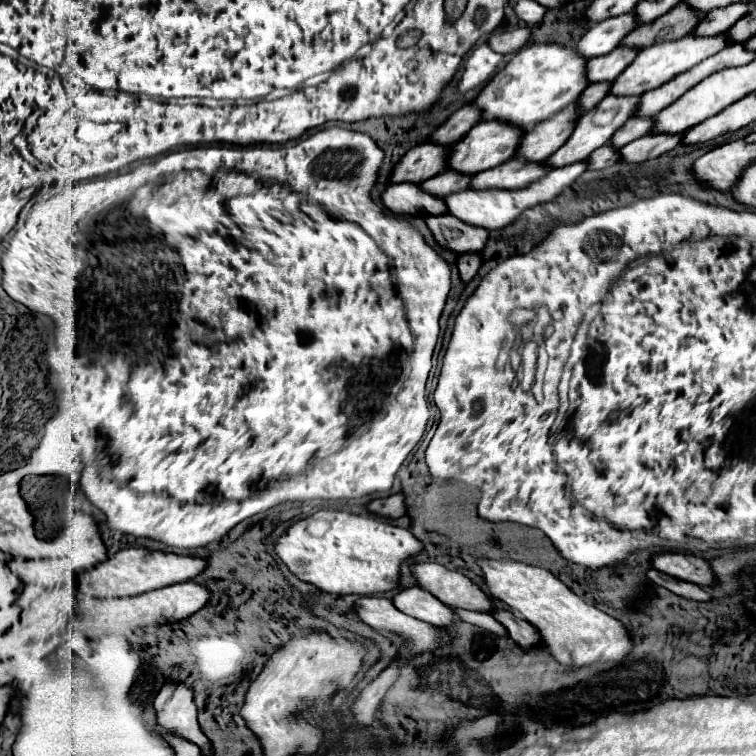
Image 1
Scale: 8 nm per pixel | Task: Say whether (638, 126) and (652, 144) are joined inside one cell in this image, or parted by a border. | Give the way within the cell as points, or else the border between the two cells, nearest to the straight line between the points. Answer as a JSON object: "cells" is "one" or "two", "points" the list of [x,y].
{"cells":"two","points":[[620,149],[626,146],[626,144],[630,144],[630,142],[638,140],[638,138],[646,137],[646,134],[653,133]]}

